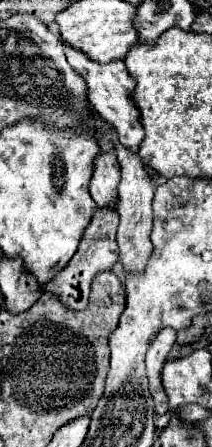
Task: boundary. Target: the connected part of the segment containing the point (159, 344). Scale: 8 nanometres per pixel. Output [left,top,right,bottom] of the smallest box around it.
[145,327,175,415]

